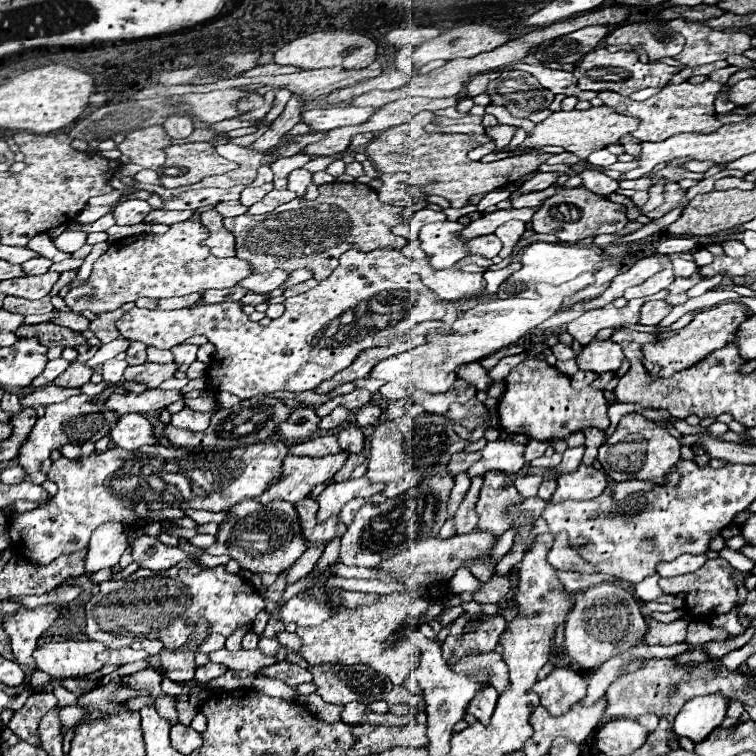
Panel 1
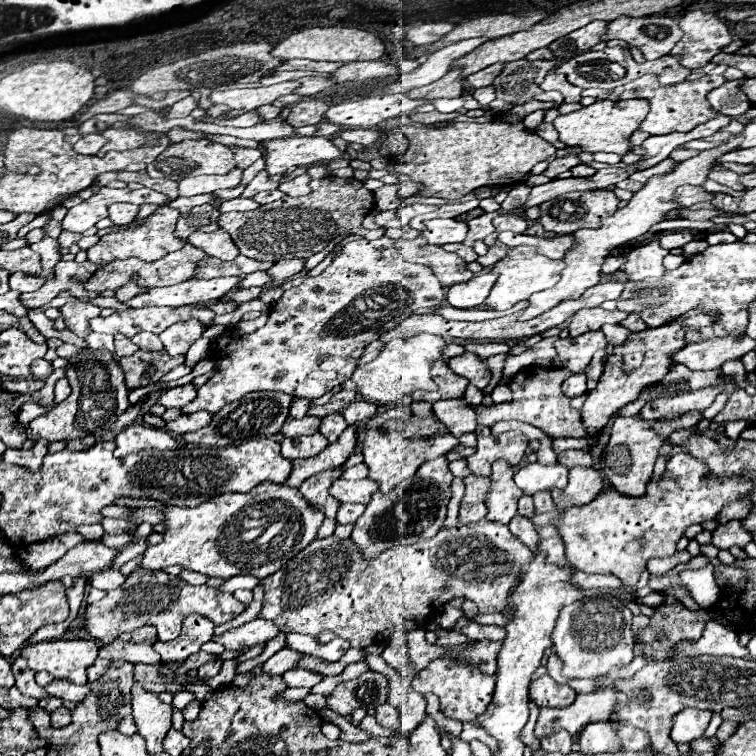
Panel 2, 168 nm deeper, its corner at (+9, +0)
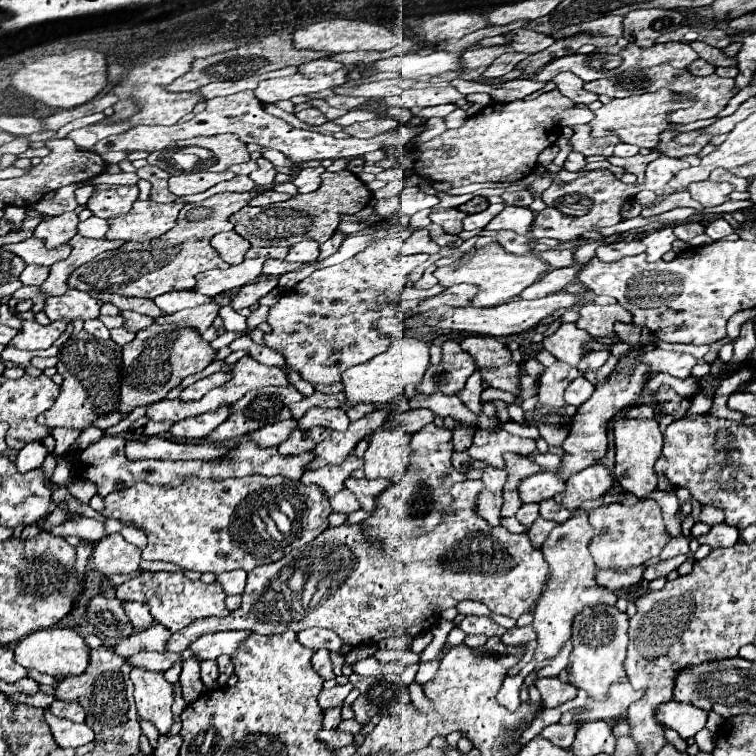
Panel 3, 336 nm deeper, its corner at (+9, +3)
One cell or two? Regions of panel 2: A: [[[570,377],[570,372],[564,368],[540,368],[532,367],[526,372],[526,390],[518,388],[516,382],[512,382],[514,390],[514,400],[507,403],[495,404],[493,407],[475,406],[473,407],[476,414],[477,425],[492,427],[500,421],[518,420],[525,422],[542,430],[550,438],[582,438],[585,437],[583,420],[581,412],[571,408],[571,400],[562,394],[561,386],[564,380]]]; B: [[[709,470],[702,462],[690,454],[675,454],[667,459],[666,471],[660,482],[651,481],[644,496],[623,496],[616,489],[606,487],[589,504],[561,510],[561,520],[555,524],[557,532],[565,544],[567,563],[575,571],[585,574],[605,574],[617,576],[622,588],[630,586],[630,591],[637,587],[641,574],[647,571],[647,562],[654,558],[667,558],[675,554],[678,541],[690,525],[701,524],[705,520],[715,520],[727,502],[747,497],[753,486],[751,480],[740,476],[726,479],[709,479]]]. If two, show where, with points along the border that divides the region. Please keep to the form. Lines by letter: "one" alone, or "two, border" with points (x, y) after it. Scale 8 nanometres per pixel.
A: one
B: one

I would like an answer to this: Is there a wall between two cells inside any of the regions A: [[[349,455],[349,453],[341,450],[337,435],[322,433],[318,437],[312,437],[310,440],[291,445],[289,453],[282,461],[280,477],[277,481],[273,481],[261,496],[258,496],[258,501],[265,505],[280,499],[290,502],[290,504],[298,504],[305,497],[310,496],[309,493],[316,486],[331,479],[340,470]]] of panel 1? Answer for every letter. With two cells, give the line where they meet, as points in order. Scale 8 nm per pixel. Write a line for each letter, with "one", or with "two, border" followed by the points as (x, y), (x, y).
A: two, border (342, 451), (321, 457), (289, 453)

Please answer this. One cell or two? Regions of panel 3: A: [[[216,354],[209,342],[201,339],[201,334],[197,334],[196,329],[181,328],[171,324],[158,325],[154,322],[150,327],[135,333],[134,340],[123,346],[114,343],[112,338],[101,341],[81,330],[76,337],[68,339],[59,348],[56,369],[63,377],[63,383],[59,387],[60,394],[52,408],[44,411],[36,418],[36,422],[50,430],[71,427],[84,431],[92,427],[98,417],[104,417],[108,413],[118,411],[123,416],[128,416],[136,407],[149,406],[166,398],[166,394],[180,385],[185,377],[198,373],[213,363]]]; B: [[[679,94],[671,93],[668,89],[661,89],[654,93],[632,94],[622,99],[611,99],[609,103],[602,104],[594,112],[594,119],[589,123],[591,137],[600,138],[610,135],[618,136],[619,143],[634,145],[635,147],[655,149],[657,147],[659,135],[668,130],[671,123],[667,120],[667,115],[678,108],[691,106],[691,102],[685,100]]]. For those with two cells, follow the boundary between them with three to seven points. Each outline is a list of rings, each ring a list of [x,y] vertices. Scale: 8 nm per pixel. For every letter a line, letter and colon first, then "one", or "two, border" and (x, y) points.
A: two, border (121, 346), (122, 368), (120, 370), (119, 411)
B: one

